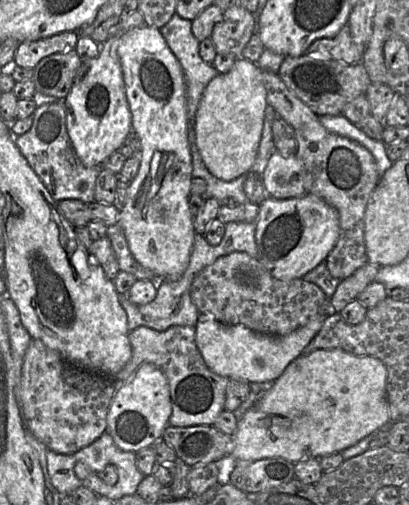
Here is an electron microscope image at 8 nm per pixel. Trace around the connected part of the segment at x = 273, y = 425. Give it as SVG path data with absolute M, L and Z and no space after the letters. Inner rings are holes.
M339 348L318 349L309 354L301 354L289 363L280 377L274 381L268 392L237 421L236 431L233 435L233 449L231 455L237 461L256 461L265 458L282 457L295 464L304 459L320 459L334 453L340 453L342 450L355 445L363 438L390 422L389 405L386 396L386 380L386 366L376 357L355 355Z

